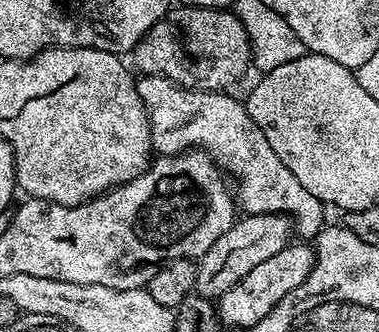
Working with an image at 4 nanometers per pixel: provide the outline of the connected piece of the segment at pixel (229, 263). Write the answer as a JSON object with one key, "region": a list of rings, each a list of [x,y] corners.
{"region":[[[250,213],[238,216],[233,225],[227,227],[227,231],[223,231],[223,235],[219,235],[219,239],[211,243],[211,247],[207,247],[203,263],[197,265],[196,292],[203,297],[219,299],[224,293],[231,291],[231,287],[235,287],[235,283],[239,283],[239,279],[243,279],[247,271],[253,270],[257,264],[263,263],[276,252],[283,251],[283,247],[290,243],[290,226],[278,214]]]}

